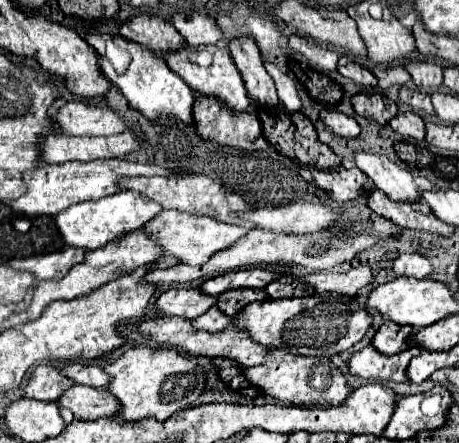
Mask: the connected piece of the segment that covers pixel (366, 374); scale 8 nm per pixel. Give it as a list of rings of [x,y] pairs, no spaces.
[[[367,346],[353,354],[349,360],[351,374],[361,378],[373,378],[373,380],[393,380],[393,382],[405,382],[407,380],[407,366],[413,356],[417,356],[421,348],[409,348],[405,352],[385,356],[377,352],[373,346]]]

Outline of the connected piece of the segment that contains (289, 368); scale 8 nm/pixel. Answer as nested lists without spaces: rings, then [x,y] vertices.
[[[269,350],[261,366],[245,368],[247,380],[261,392],[295,406],[339,406],[349,396],[349,386],[341,370],[327,358],[295,356],[285,350]]]

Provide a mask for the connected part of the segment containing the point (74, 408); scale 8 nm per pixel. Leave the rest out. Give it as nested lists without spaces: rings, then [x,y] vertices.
[[[91,386],[69,388],[69,392],[65,392],[57,404],[69,408],[79,420],[99,420],[117,416],[117,408],[121,408],[121,404],[117,404],[117,398],[109,394],[107,388]]]

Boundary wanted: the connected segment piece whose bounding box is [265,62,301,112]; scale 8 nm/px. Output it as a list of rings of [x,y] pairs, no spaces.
[[[265,62],[265,68],[267,68],[267,72],[273,76],[273,80],[275,80],[277,94],[279,94],[279,100],[281,100],[283,108],[285,108],[287,112],[297,112],[297,110],[301,108],[301,100],[299,100],[299,94],[297,94],[297,88],[295,88],[293,80],[291,80],[287,74],[283,74],[283,72],[281,72],[275,64],[271,64],[271,62]]]

